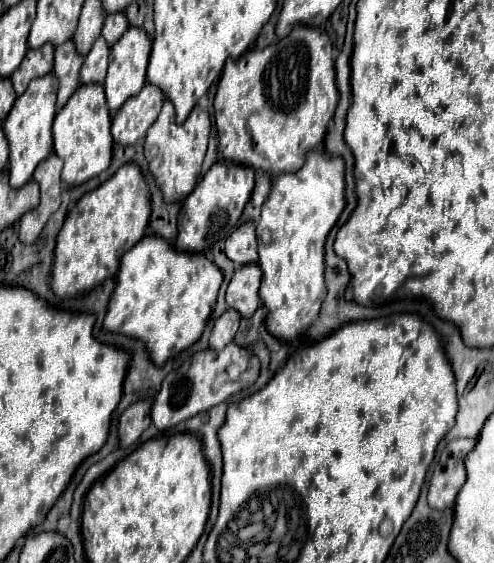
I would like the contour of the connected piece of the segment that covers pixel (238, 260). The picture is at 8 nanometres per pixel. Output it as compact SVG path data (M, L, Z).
M245 221L227 237L225 253L235 265L257 263L257 235L253 221Z

